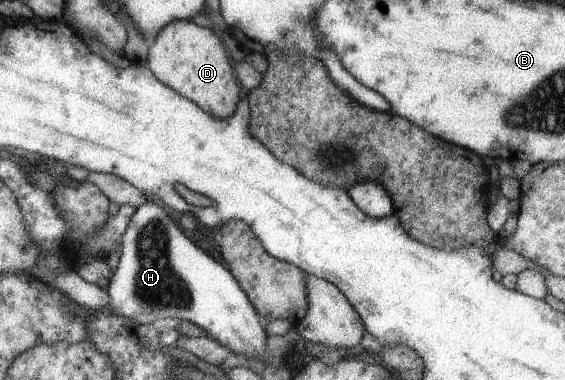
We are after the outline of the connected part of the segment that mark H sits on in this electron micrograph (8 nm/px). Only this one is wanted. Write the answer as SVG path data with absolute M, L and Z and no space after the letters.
M148 199L136 207L120 241L120 256L116 268L113 269L110 276L107 289L109 297L107 308L113 314L117 314L118 317L126 317L129 324L131 321L134 321L134 324L152 324L156 319L176 317L176 319L200 327L216 343L229 348L235 355L262 361L262 357L250 357L250 355L264 353L266 335L258 323L258 315L252 307L252 302L248 301L244 295L245 290L238 287L236 278L230 275L230 271L222 263L214 261L208 253L204 253L200 247L196 247L186 235L182 235L180 227L174 225L172 219L156 203L150 203L150 199Z

